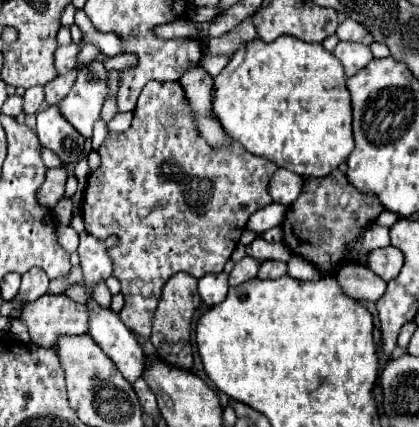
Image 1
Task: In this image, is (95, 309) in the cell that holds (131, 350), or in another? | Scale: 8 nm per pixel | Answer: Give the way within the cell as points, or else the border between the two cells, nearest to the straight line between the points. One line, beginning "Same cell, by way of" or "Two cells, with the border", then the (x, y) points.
Same cell, by way of (113, 323)

